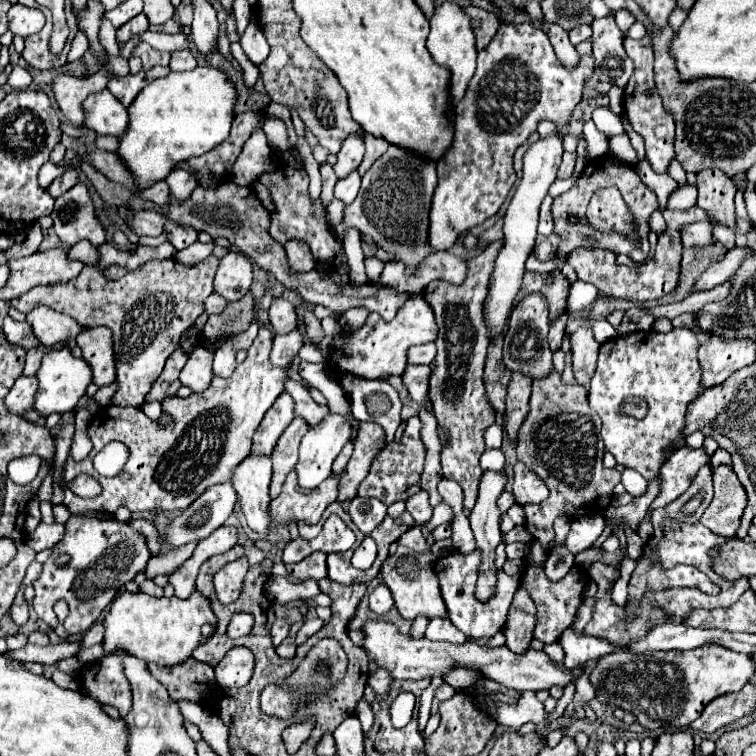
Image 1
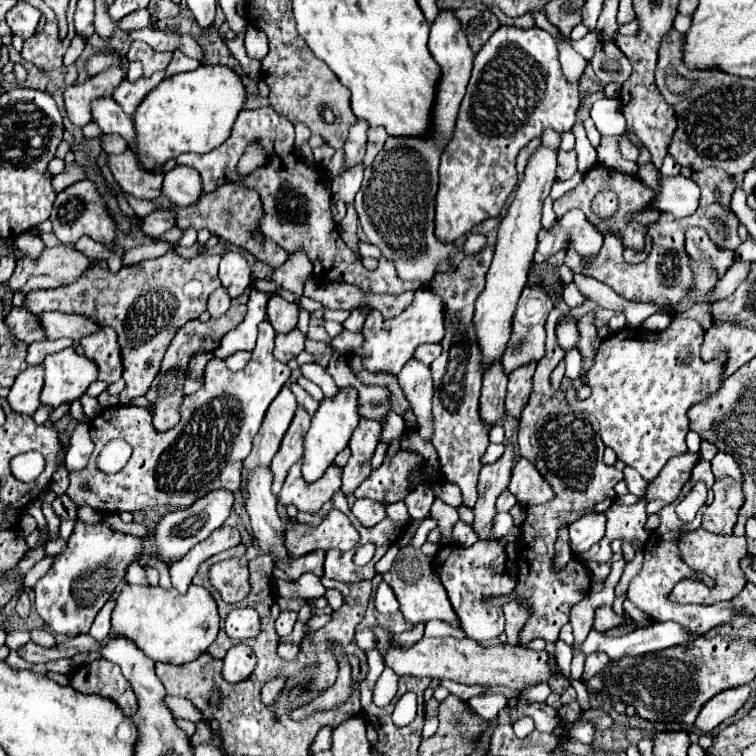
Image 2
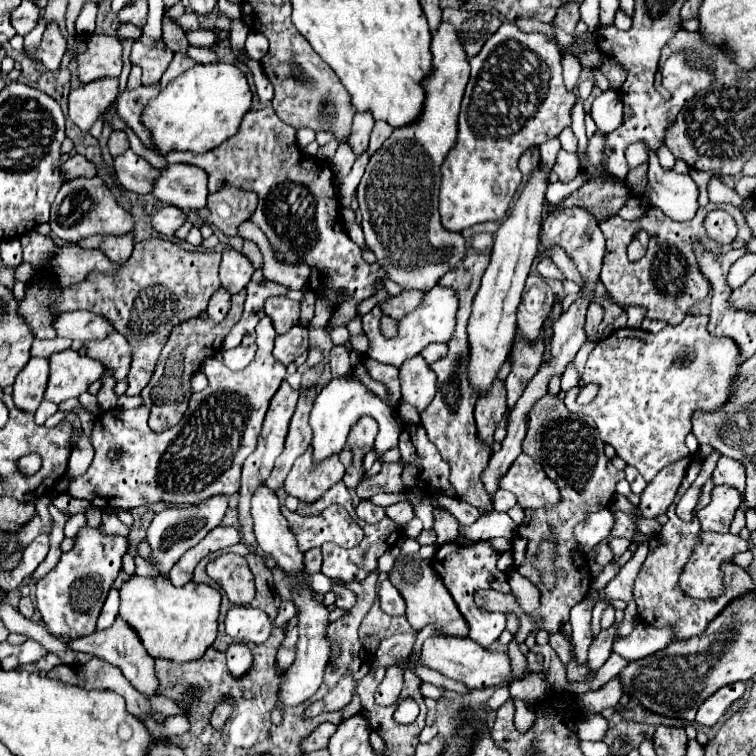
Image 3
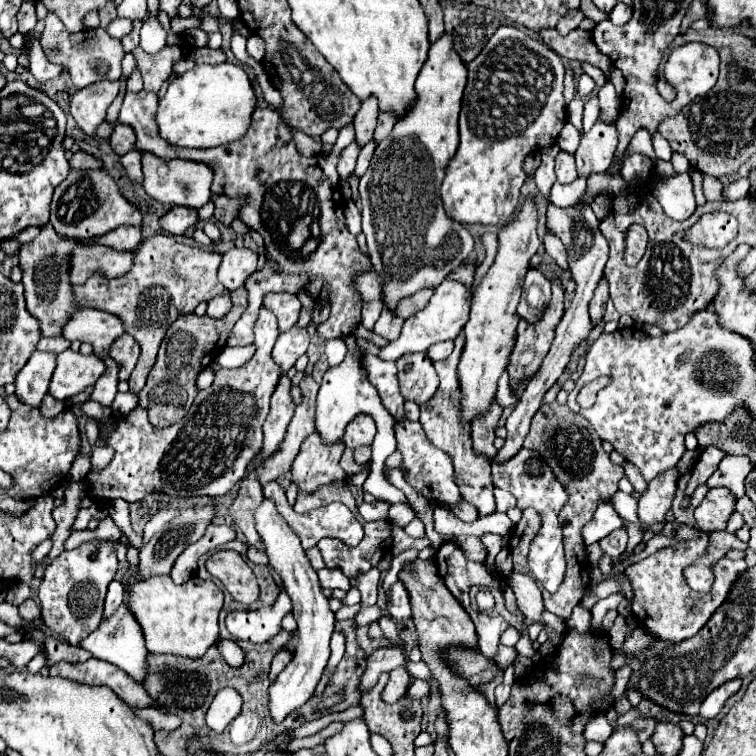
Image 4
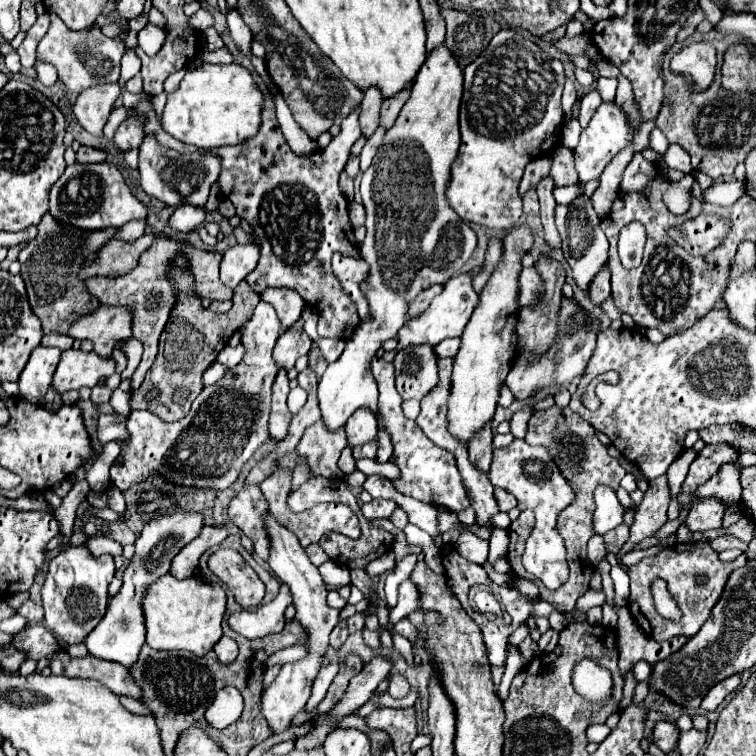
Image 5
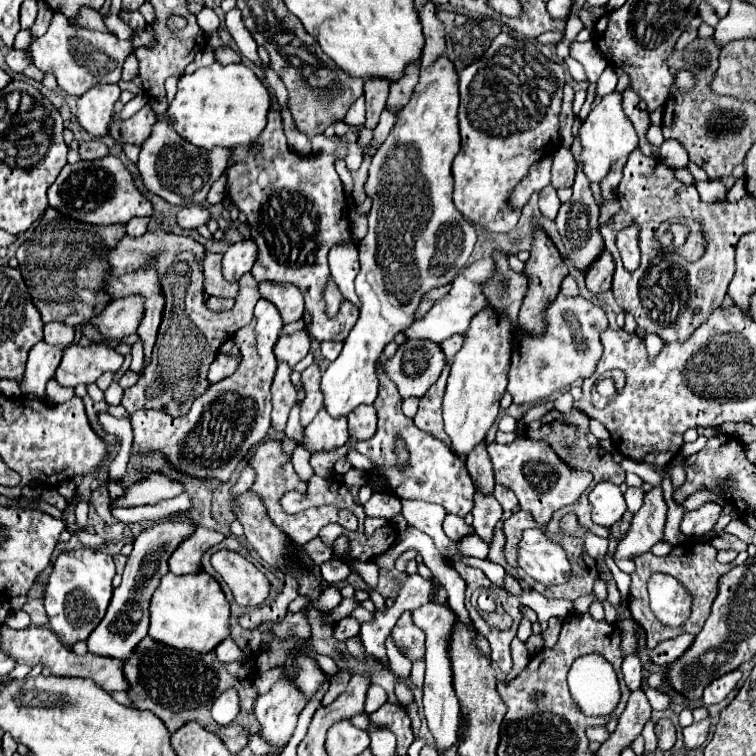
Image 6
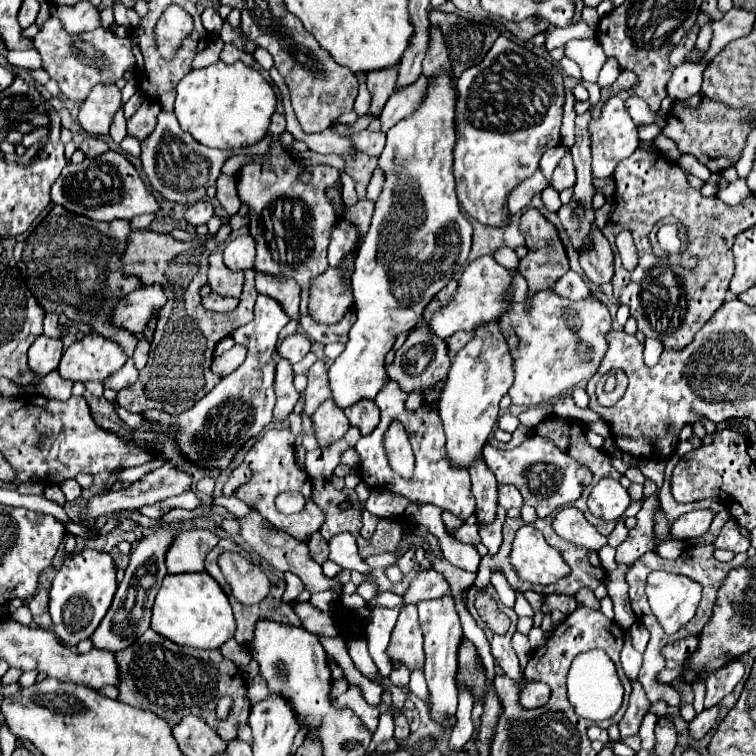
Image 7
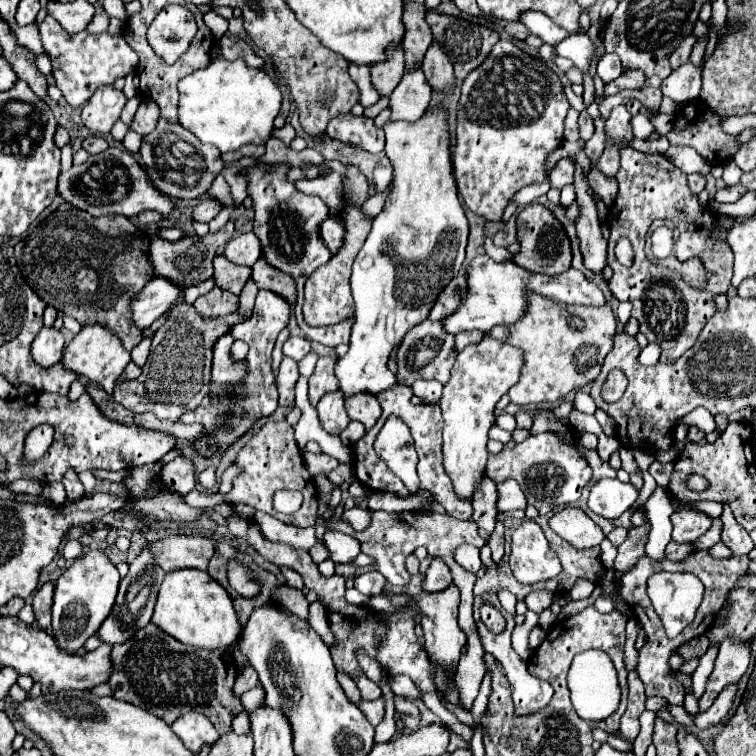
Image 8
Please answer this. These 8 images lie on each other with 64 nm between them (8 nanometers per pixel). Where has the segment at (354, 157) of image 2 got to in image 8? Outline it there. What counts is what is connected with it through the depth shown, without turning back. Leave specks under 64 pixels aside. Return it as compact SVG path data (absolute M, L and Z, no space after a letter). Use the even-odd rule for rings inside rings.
M390 46L388 60L382 64L374 64L370 68L372 86L378 90L380 98L388 98L392 94L392 90L400 82L402 74L404 74L404 50L402 50L402 46L400 48Z

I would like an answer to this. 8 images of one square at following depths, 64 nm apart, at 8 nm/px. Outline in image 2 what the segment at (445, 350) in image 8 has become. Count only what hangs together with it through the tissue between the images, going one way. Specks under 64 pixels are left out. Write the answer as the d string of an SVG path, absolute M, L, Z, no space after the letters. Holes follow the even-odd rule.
M410 360L398 374L400 388L406 392L406 398L412 404L412 410L418 420L418 432L424 440L432 440L432 376L430 368L418 360Z

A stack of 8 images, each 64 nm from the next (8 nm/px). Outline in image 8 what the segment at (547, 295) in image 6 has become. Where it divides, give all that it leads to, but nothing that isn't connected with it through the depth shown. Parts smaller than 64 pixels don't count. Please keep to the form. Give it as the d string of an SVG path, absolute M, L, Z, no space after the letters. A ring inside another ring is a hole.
M530 204L530 206L526 206L524 220L526 222L522 222L522 218L518 220L518 242L520 242L522 250L514 258L514 262L520 268L528 268L528 272L542 272L548 276L556 276L560 272L566 272L572 262L570 240L568 240L564 228L560 226L560 222L552 216L552 212L548 208L544 208L542 204Z

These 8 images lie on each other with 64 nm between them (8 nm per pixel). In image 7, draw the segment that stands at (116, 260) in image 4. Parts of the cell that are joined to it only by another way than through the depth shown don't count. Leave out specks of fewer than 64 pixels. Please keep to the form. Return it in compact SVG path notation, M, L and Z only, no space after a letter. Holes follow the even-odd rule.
M222 226L222 230L214 238L206 240L200 248L192 248L188 242L180 242L168 234L152 230L140 230L128 236L126 252L122 256L124 274L140 276L142 284L160 284L168 296L168 302L158 312L158 326L150 346L148 364L132 386L118 392L118 406L136 414L148 408L164 410L168 414L180 414L192 408L196 400L206 396L218 384L220 378L210 372L214 348L224 336L230 336L238 326L244 326L252 320L252 310L258 296L258 292L254 290L255 272L250 269L245 271L240 304L236 306L234 318L208 312L200 304L200 288L206 284L208 256L214 252L218 242L228 238L228 234L230 226Z

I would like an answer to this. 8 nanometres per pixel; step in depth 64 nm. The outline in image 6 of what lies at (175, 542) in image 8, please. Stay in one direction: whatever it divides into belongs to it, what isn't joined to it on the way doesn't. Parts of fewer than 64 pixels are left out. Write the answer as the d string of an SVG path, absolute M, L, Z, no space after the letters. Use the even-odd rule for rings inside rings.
M198 526L196 532L184 540L176 552L170 556L170 572L180 576L180 574L196 574L200 572L200 558L202 554L212 548L214 544L222 542L224 534L212 528L202 528Z

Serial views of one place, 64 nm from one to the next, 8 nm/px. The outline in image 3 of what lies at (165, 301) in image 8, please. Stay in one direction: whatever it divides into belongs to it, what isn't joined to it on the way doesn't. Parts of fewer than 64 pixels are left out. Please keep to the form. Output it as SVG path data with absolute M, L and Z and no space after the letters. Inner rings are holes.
M78 310L78 312L66 312L54 316L54 328L56 336L70 338L70 340L102 340L112 332L112 324L92 312ZM108 374L106 376L102 376L102 382L104 382L104 386L100 388L100 392L96 394L96 398L98 398L98 404L100 404L100 408L102 410L112 410L112 408L116 408L116 394L114 394L114 378L110 378Z

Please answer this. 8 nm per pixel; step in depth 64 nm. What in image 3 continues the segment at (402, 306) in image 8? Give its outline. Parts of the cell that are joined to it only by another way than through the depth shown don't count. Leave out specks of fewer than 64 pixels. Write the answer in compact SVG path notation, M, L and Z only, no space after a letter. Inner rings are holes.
M440 22L438 30L432 34L430 52L434 56L434 70L422 82L426 90L426 102L420 120L406 128L398 128L390 134L390 138L380 146L380 150L370 158L368 168L362 176L358 188L358 204L362 216L362 230L366 236L366 244L374 250L378 264L386 264L386 272L390 280L404 286L404 290L412 288L434 288L438 278L456 268L456 264L466 256L466 240L462 234L454 234L442 228L438 214L438 188L440 188L440 166L448 154L448 150L456 142L458 134L458 112L464 96L464 88L470 78L470 64L466 60L466 52L460 44L460 36L450 22ZM354 376L350 380L330 378L330 382L324 386L324 390L314 400L314 408L310 412L310 426L312 426L310 446L312 446L314 466L320 464L322 460L326 460L332 454L338 454L346 446L348 432L354 426L354 422L358 422L360 414L370 414L372 418L376 418L376 422L380 426L380 432L378 432L374 441L375 452L384 454L386 450L398 446L400 428L404 428L400 416L392 408L388 408L388 404L384 404L378 396L374 396L366 386L362 386Z

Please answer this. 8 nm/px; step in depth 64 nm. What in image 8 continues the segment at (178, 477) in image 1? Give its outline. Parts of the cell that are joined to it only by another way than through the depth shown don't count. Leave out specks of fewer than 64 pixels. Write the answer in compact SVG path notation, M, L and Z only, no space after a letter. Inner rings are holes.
M260 290L256 296L256 306L254 306L254 314L252 314L252 340L248 336L248 322L242 322L232 328L232 332L230 332L232 338L244 340L250 346L250 352L246 356L246 376L242 380L244 388L228 390L226 400L204 400L196 410L180 416L180 422L184 422L184 424L200 422L204 426L204 436L200 440L194 440L196 452L202 454L204 458L212 458L214 454L226 452L236 440L240 440L248 430L252 430L260 418L268 418L270 414L274 414L274 410L278 406L278 392L274 386L276 376L270 366L272 364L270 354L276 344L276 336L280 334L282 328L288 326L288 320L290 320L288 302L284 302L284 298L280 298L274 292ZM238 396L242 396L244 402L228 402L228 400L236 400Z

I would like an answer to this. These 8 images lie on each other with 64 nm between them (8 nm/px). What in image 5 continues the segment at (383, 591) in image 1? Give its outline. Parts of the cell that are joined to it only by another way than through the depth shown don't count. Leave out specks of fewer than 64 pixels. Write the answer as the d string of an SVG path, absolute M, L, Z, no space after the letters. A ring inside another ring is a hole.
M404 580L398 586L398 604L396 604L396 608L390 610L390 622L396 624L402 618L406 618L410 612L414 612L418 608L418 602L420 602L420 596L416 592L416 586L410 580Z

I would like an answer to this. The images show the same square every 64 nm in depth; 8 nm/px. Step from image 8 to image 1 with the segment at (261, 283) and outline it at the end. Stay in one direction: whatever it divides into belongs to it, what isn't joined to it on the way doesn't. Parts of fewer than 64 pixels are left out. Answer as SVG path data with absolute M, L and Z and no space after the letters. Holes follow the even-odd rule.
M276 298L270 306L270 324L276 334L292 332L298 326L294 306L284 298Z

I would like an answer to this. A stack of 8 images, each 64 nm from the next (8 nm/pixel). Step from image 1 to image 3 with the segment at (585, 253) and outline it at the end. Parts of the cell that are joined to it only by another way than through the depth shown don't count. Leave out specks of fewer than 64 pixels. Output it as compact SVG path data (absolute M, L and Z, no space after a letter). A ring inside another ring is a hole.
M708 204L704 208L698 208L696 216L688 222L674 222L670 220L662 210L658 208L650 208L646 212L644 218L628 222L622 218L610 218L606 222L600 224L604 238L606 238L606 254L604 254L604 264L602 264L602 272L600 272L600 280L602 284L612 292L612 296L622 304L642 304L648 308L648 316L652 320L664 320L670 326L676 326L684 320L686 310L704 300L708 296L710 284L704 278L704 274L698 268L696 256L692 252L692 240L702 240L712 252L728 252L730 248L734 248L732 244L720 246L716 244L704 230L704 218L710 210L724 210L724 212L736 212L736 226L738 226L738 236L736 240L740 240L740 248L752 238L750 228L744 222L744 216L738 208L734 208L732 204ZM638 228L646 228L650 234L650 248L648 254L638 260L638 262L628 262L626 258L626 246L628 246L628 238L630 232L636 232Z

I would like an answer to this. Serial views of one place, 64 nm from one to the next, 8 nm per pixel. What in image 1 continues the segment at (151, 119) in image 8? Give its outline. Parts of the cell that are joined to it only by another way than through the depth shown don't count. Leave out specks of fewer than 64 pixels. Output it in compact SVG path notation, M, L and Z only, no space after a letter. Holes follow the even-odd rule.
M96 136L96 146L106 152L116 152L118 150L118 138L116 136Z

